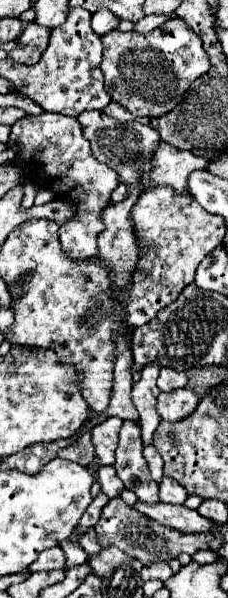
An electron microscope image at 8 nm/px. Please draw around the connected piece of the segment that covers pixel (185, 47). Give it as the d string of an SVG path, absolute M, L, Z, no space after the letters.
M175 17L153 29L147 35L111 31L101 37L105 87L113 101L129 109L135 117L161 117L167 115L181 99L189 85L209 71L209 57L203 43L189 29L189 25Z

